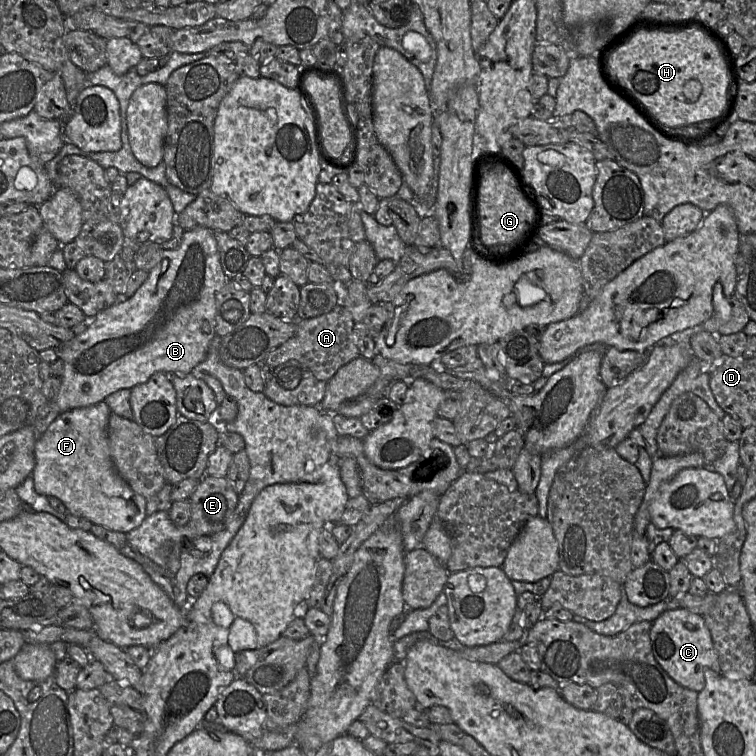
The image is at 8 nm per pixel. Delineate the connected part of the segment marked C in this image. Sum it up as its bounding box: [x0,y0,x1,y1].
[650,608,721,692]

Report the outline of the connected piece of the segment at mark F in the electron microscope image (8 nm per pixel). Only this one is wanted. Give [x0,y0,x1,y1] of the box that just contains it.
[31,401,148,533]

